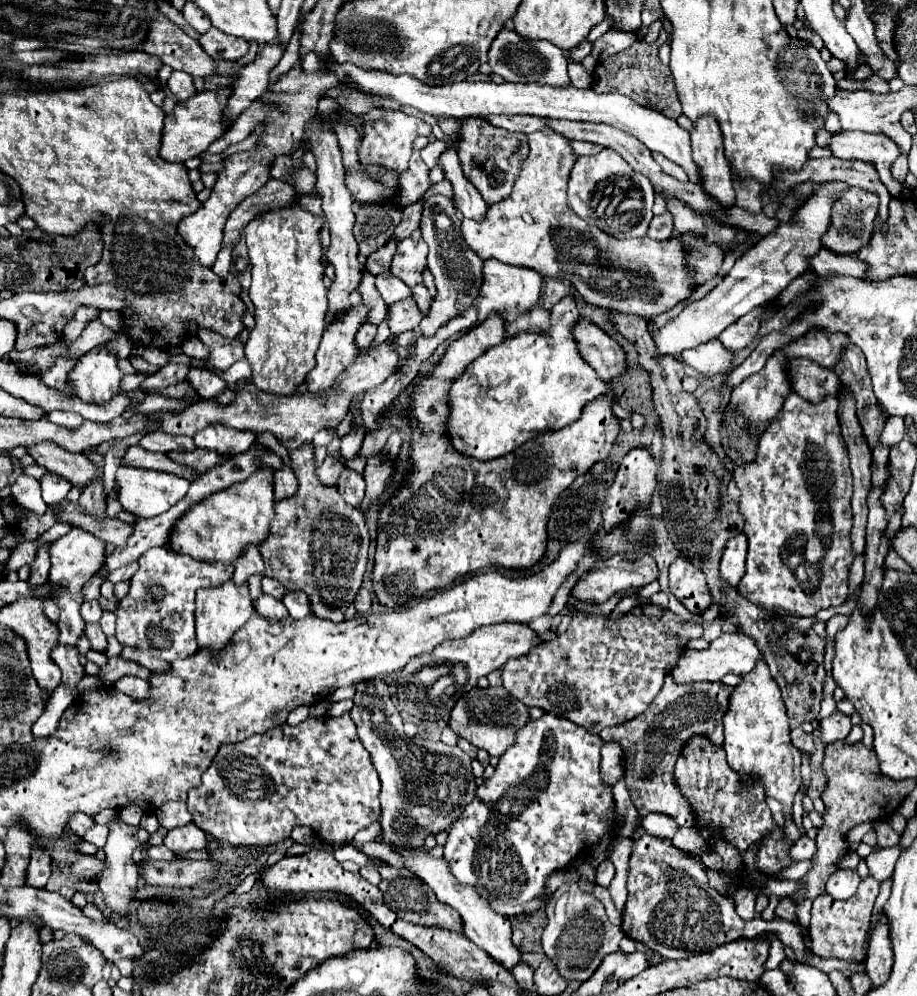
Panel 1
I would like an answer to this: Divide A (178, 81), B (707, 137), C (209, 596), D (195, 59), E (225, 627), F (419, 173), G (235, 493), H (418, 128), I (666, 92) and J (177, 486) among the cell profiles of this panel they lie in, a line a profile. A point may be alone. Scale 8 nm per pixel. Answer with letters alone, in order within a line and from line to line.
A
B
C E
D
F
G
H
I
J

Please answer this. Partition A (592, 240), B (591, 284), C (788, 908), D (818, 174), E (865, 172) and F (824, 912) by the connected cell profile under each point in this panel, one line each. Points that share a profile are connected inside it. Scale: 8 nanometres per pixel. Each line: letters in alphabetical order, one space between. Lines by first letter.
A B
C
D E
F

